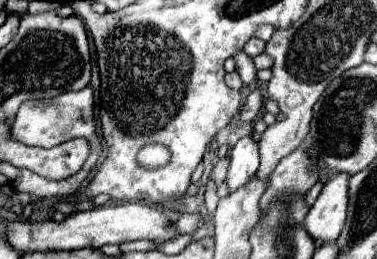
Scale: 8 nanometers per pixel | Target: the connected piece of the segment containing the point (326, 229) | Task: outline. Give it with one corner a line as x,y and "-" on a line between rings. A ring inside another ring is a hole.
337,173
325,183
321,195
309,209
303,227
317,241
331,243
339,237
341,225
345,225
349,205
349,173

